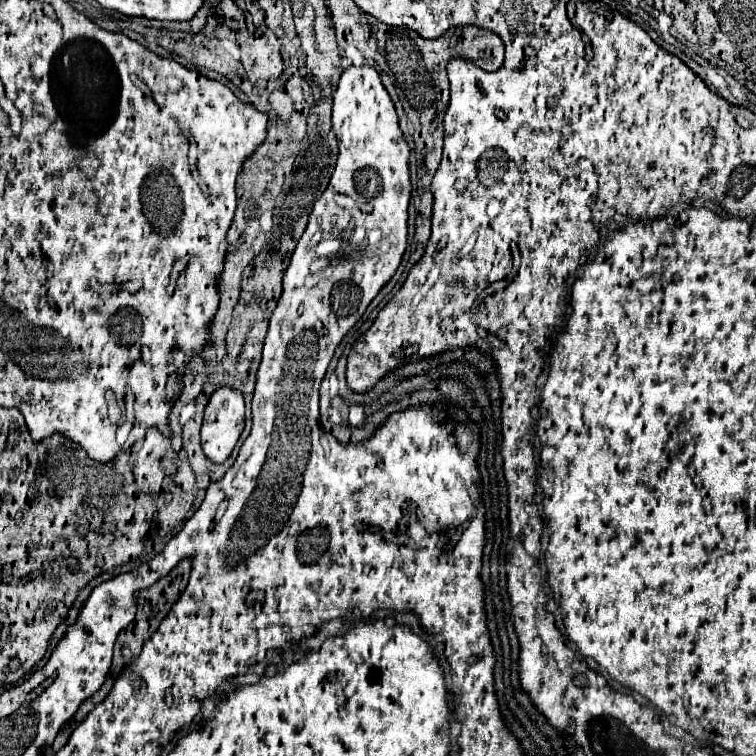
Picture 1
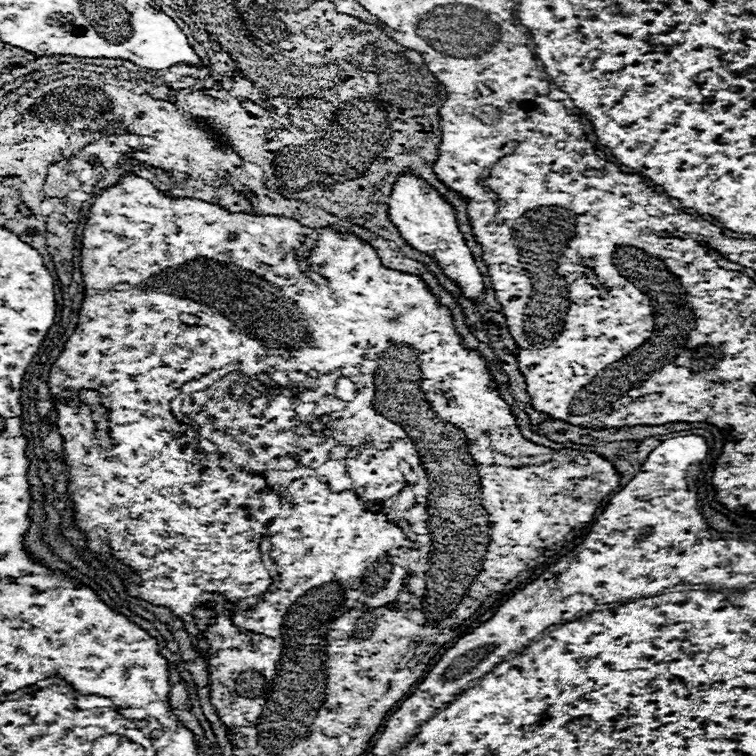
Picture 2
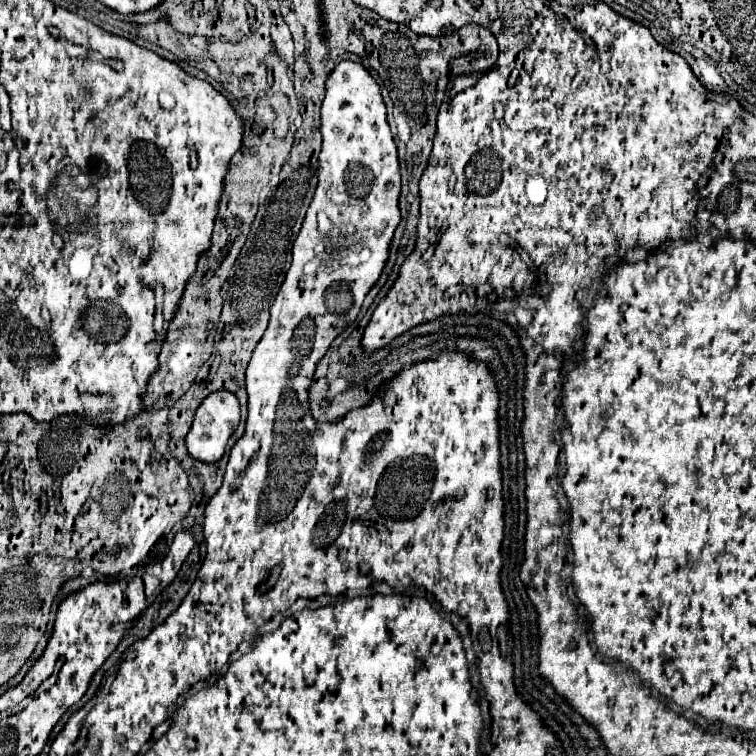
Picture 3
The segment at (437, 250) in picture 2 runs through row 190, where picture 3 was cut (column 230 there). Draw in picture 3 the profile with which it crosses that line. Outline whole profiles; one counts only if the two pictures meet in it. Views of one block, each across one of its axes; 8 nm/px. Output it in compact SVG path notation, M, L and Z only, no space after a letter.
M228 390L212 392L196 410L194 424L192 424L192 428L190 428L188 436L186 436L188 452L200 462L218 462L222 458L224 450L226 450L226 444L228 444L230 436L238 428L238 422L240 422L238 398Z

